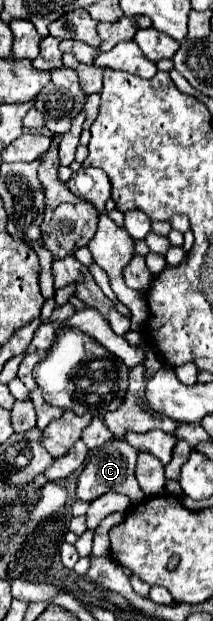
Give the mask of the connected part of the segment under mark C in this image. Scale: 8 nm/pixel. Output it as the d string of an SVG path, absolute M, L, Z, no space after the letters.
M109 440L103 448L89 454L89 460L77 480L77 498L91 502L107 492L119 492L129 496L131 504L141 502L145 496L135 480L135 460L137 460L137 450L133 446L129 446L125 440Z

